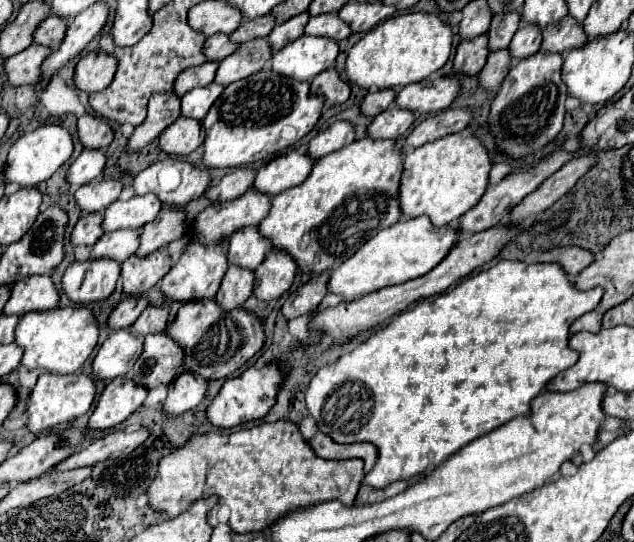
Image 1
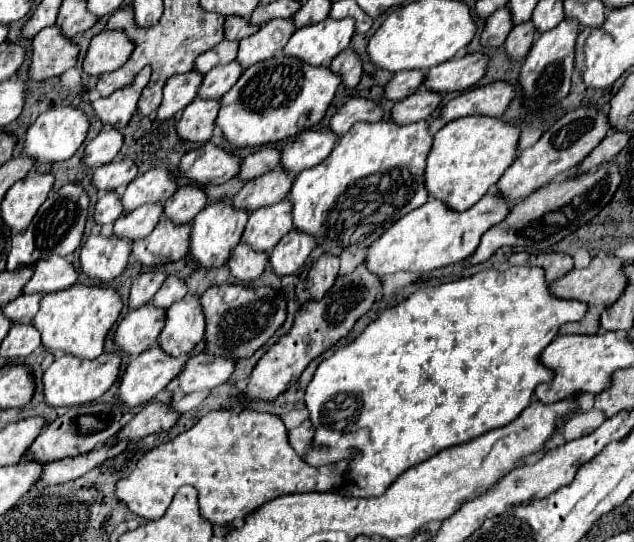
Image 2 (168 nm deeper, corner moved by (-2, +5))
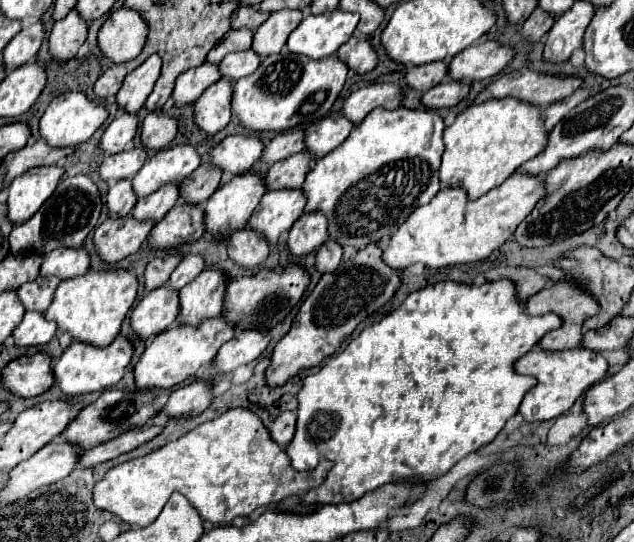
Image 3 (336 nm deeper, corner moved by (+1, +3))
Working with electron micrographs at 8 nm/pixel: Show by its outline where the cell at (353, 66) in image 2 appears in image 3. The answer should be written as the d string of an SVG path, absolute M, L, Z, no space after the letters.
M350 37L350 41L346 41L338 49L336 55L338 55L340 61L344 61L348 65L348 69L352 69L358 75L372 71L376 67L376 63L378 63L378 57L376 57L374 49L370 47L370 43L360 41L356 37Z

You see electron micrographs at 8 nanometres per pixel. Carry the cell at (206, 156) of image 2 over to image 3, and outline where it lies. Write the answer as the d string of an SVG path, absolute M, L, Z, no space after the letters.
M230 135L224 141L220 141L210 153L208 163L214 167L220 167L224 173L244 173L260 159L264 145L256 137L244 137L244 135Z

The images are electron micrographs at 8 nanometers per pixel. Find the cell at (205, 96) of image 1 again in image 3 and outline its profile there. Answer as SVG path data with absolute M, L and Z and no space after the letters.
M240 51L240 53L230 53L228 57L224 57L218 67L220 67L220 75L228 77L230 81L238 81L250 73L256 71L256 67L260 65L260 57L256 57L256 53L248 51Z

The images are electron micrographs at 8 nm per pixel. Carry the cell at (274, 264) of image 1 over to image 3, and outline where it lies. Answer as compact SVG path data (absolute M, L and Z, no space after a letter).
M304 213L288 231L286 249L292 259L300 259L316 251L328 237L326 217L322 213Z

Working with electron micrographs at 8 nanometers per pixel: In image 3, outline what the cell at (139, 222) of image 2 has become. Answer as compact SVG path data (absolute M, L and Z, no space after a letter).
M168 185L168 189L160 189L160 193L152 193L150 197L138 199L132 209L132 217L136 221L154 221L158 223L178 201L178 185Z

